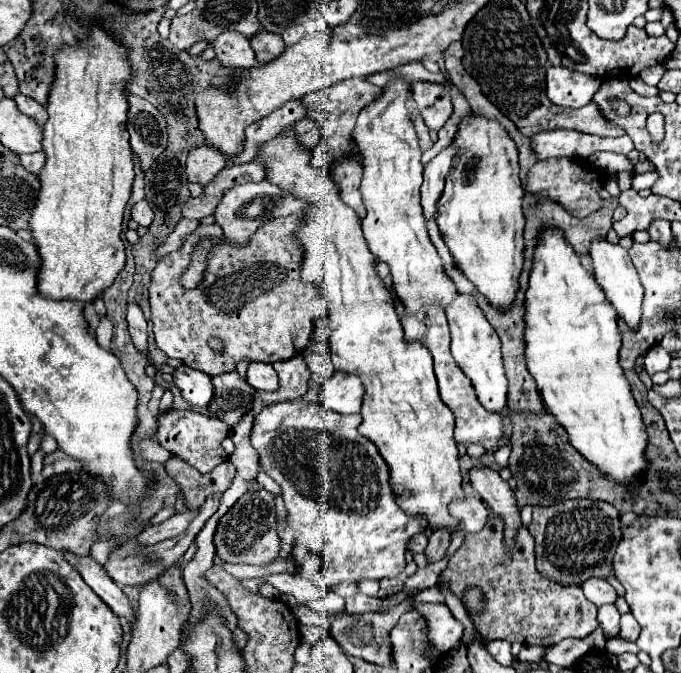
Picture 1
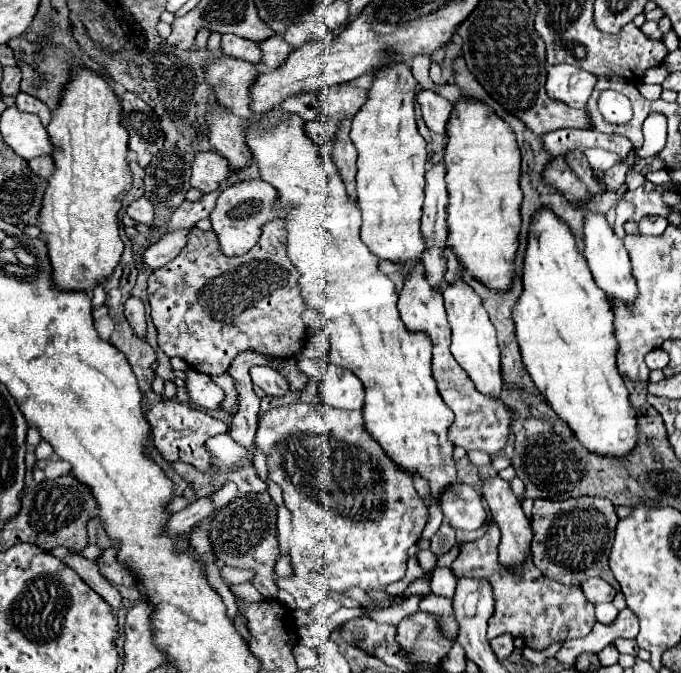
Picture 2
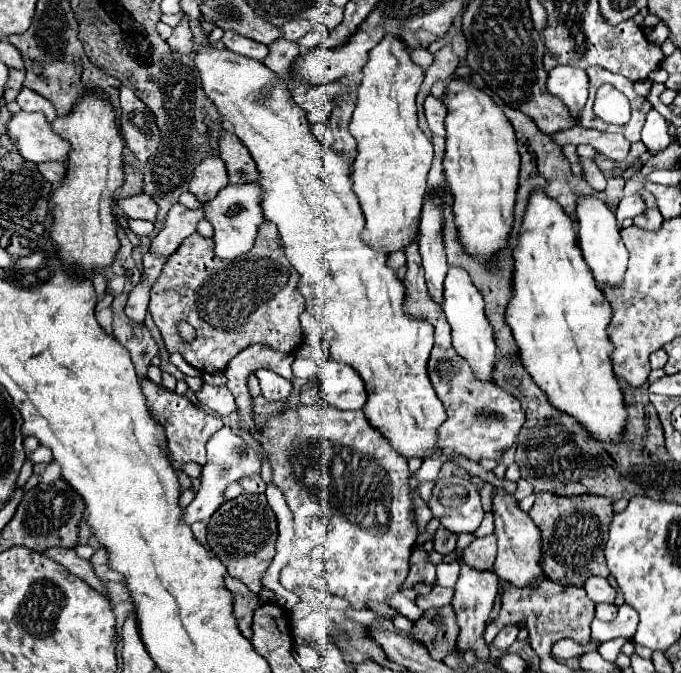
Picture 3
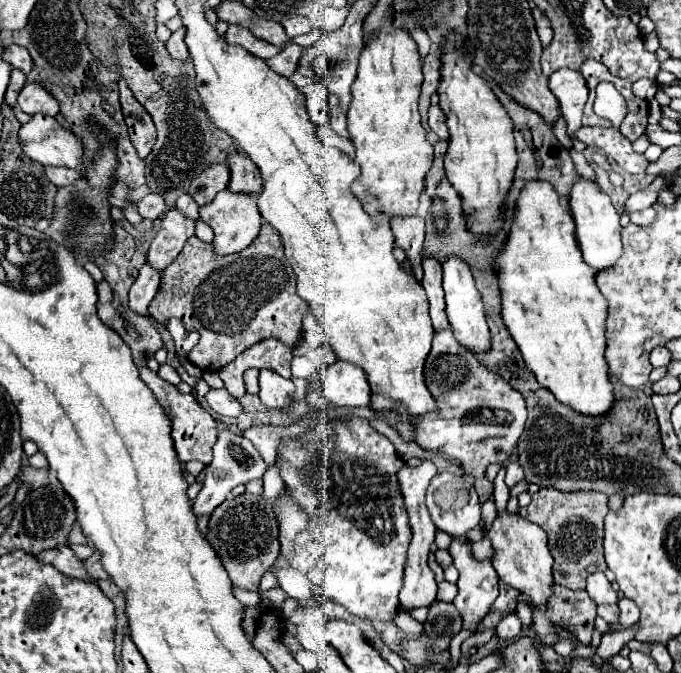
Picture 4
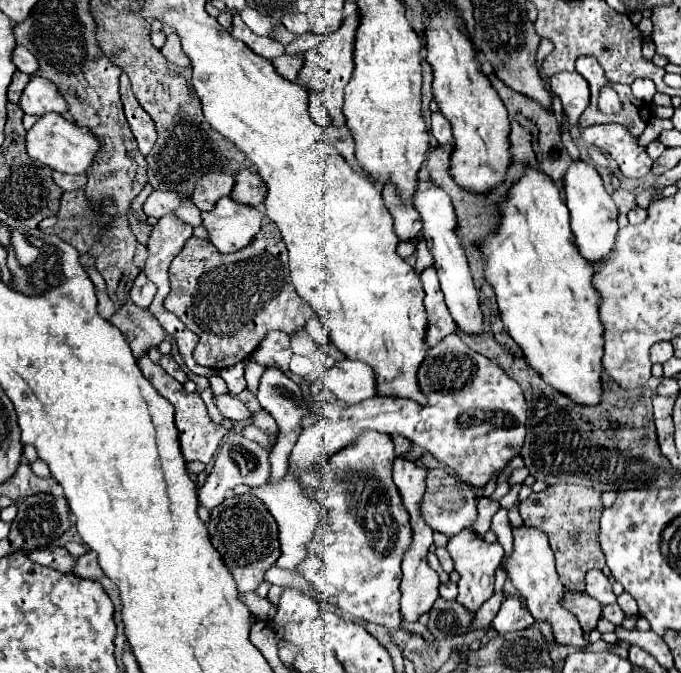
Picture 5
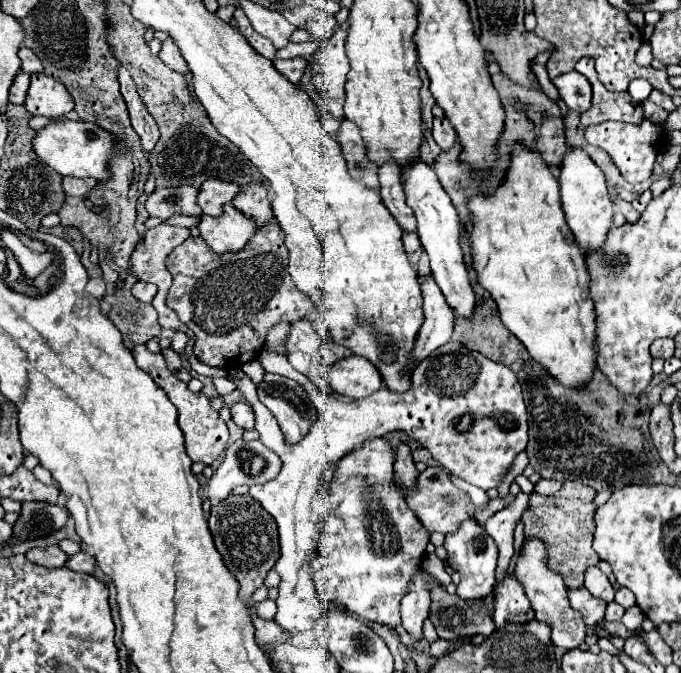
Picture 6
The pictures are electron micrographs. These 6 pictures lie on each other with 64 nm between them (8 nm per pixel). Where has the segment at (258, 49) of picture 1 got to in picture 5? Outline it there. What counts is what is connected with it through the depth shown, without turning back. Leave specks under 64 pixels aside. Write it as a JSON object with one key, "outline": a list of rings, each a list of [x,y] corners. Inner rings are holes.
{"outline":[[[296,54],[296,56],[280,56],[280,58],[274,58],[272,60],[276,72],[280,76],[284,76],[286,80],[296,80],[298,78],[298,72],[302,70],[302,64],[304,64],[304,56],[302,54]]]}

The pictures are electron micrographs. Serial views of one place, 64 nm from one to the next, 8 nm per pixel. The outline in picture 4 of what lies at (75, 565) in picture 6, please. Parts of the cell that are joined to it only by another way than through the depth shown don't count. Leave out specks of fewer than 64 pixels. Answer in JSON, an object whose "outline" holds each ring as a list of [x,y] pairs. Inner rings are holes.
{"outline":[[[97,550],[94,553],[84,560],[84,568],[88,572],[88,576],[92,580],[102,580],[102,578],[108,578],[108,574],[104,572],[104,568],[100,563],[101,554]]]}

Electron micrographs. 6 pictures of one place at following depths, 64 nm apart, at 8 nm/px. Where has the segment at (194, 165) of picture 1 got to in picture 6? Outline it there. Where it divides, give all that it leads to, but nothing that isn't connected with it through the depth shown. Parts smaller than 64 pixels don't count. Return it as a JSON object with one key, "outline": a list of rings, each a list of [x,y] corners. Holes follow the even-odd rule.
{"outline":[[[210,178],[200,186],[198,204],[204,210],[204,214],[220,216],[224,204],[228,204],[232,200],[232,196],[238,196],[238,194],[240,194],[240,188],[236,184]]]}

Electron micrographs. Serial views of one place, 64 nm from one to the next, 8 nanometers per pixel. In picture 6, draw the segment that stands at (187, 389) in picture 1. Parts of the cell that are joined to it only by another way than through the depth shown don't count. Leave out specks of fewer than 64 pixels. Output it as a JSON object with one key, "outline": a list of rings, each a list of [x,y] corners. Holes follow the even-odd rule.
{"outline":[[[238,402],[238,404],[234,404],[230,408],[230,412],[232,412],[232,418],[234,418],[234,422],[236,422],[238,428],[242,428],[242,430],[254,430],[256,422],[254,422],[254,410],[252,410],[250,404]]]}

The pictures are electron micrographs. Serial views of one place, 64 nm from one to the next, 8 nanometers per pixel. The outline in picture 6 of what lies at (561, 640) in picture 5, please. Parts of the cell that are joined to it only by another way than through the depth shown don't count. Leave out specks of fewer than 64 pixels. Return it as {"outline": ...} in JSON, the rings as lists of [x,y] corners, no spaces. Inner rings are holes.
{"outline":[[[530,540],[522,546],[520,556],[516,558],[514,574],[520,580],[520,584],[524,586],[526,594],[530,598],[530,604],[536,612],[536,618],[546,620],[552,626],[554,646],[564,648],[564,650],[578,648],[584,642],[586,634],[588,634],[588,626],[584,624],[584,616],[580,616],[580,612],[576,612],[568,604],[568,588],[564,586],[562,576],[546,566],[546,550],[544,550],[544,544],[540,540]]]}

